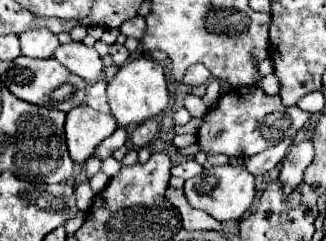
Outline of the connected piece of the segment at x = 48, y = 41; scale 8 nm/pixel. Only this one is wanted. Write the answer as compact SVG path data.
M44 28L28 30L28 32L20 34L22 54L30 56L30 58L50 58L58 46L60 46L58 36Z

